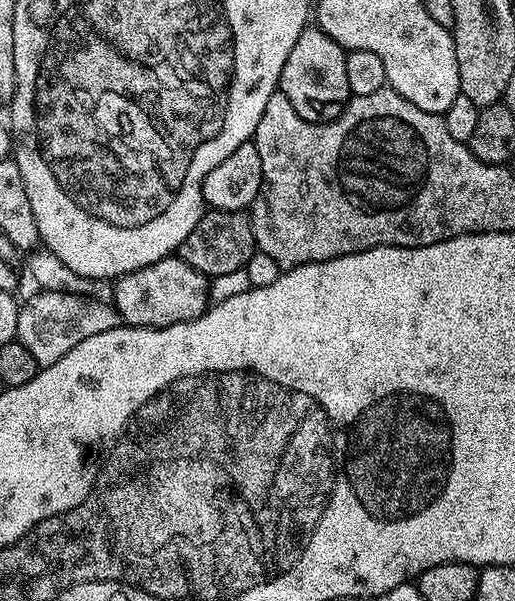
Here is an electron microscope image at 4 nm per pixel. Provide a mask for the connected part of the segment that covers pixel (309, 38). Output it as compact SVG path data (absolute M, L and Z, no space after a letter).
M308 28L292 44L288 60L284 60L284 72L280 72L278 90L296 108L296 112L309 122L330 122L340 112L344 112L346 103L352 95L348 86L347 51L332 36L317 28Z

